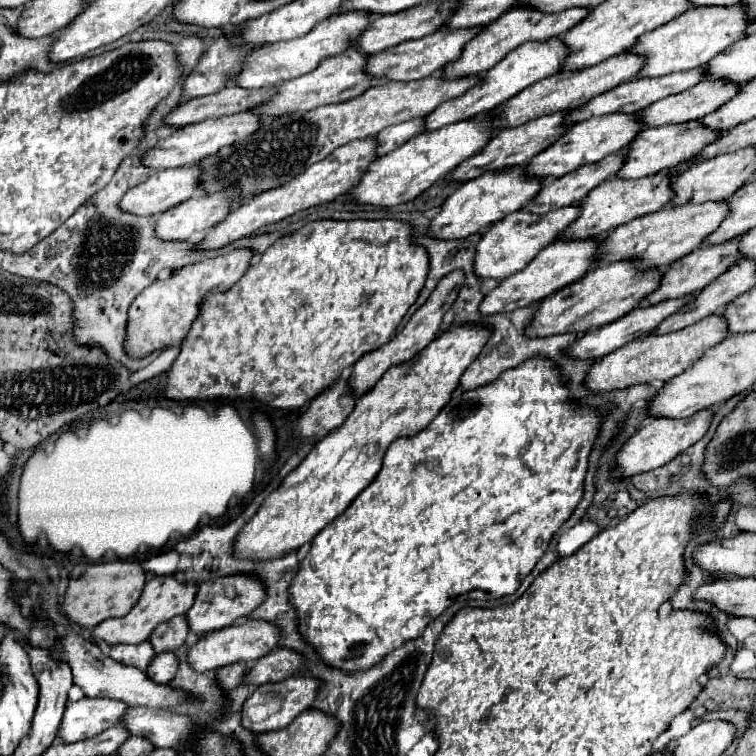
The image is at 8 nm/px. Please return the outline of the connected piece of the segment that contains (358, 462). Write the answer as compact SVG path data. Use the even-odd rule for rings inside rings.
M451 327L435 341L431 341L413 361L391 367L371 391L355 401L355 409L351 411L349 419L345 419L345 427L341 427L341 431L333 431L329 439L321 439L321 443L315 443L315 447L299 463L299 467L293 469L283 479L279 489L275 489L261 503L259 511L243 525L243 529L235 537L233 555L241 559L267 561L285 557L309 543L323 527L327 527L337 515L341 515L349 507L349 503L357 497L361 489L365 489L375 479L387 447L401 435L417 435L419 431L423 431L433 421L433 417L449 403L451 393L457 389L459 377L477 359L485 339L489 339L489 331L485 331L485 327Z

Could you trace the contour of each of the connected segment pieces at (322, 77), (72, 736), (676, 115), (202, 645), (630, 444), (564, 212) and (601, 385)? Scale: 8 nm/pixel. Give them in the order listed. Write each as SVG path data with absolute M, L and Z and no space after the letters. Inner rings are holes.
M349 49L337 57L327 57L319 63L319 67L315 71L277 85L277 91L267 101L253 107L251 111L257 117L267 117L267 111L271 113L271 117L279 117L279 115L293 113L293 111L311 111L311 109L321 107L321 105L343 103L347 99L353 99L353 97L361 95L361 91L365 91L367 87L377 83L371 75L363 73L365 61L367 61L365 55L361 55L359 51L349 51ZM267 105L271 105L271 107L267 109Z
M83 697L75 703L69 701L59 727L59 739L75 743L99 735L101 731L117 725L117 715L121 715L121 711L125 711L125 703L115 699Z
M705 79L683 93L669 95L665 99L659 99L657 103L651 103L637 115L645 129L697 121L709 111L721 107L721 103L725 103L725 99L729 99L729 95L733 95L737 87L739 85L733 83L717 83Z
M245 619L229 627L223 627L219 631L211 631L203 635L193 647L187 649L187 663L197 673L217 671L233 663L251 663L253 659L261 659L261 655L267 655L269 651L273 651L277 647L277 641L279 641L279 629L269 627L269 623Z
M705 409L699 411L697 415L691 415L689 419L653 419L651 423L643 425L633 437L629 437L629 441L621 447L621 451L615 457L615 465L611 469L611 477L613 479L621 479L621 477L629 477L629 475L637 475L637 473L647 473L651 469L663 467L665 463L669 463L671 459L675 459L679 453L683 453L687 447L691 447L693 443L697 443L709 423L711 423L713 411Z
M565 207L561 211L549 211L549 215L529 215L525 211L517 211L507 215L505 219L493 223L479 239L475 247L475 259L473 259L473 273L479 279L491 277L497 281L503 281L511 277L513 273L521 271L529 261L537 255L537 251L545 249L557 235L577 217L579 207Z
M709 315L703 321L689 325L685 329L679 329L675 333L667 335L643 335L637 341L609 353L607 357L595 361L589 371L585 373L583 385L591 389L593 393L607 393L613 389L627 389L631 385L641 385L641 383L653 383L653 381L667 381L679 371L685 371L693 359L699 359L709 347L715 347L721 339L729 335L725 321L721 321L721 315Z

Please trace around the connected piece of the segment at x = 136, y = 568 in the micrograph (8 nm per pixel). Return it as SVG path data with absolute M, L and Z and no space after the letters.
M113 561L113 563L81 563L69 575L69 587L63 595L63 615L79 625L91 629L109 617L123 617L141 597L145 573L139 561Z

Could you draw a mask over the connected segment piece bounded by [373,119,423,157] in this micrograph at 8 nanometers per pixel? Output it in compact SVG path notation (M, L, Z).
M411 119L411 121L405 121L405 123L399 123L399 125L393 125L393 127L385 127L385 131L379 131L373 139L377 141L377 149L375 153L379 157L395 151L397 147L401 147L407 139L415 137L423 133L423 119Z

